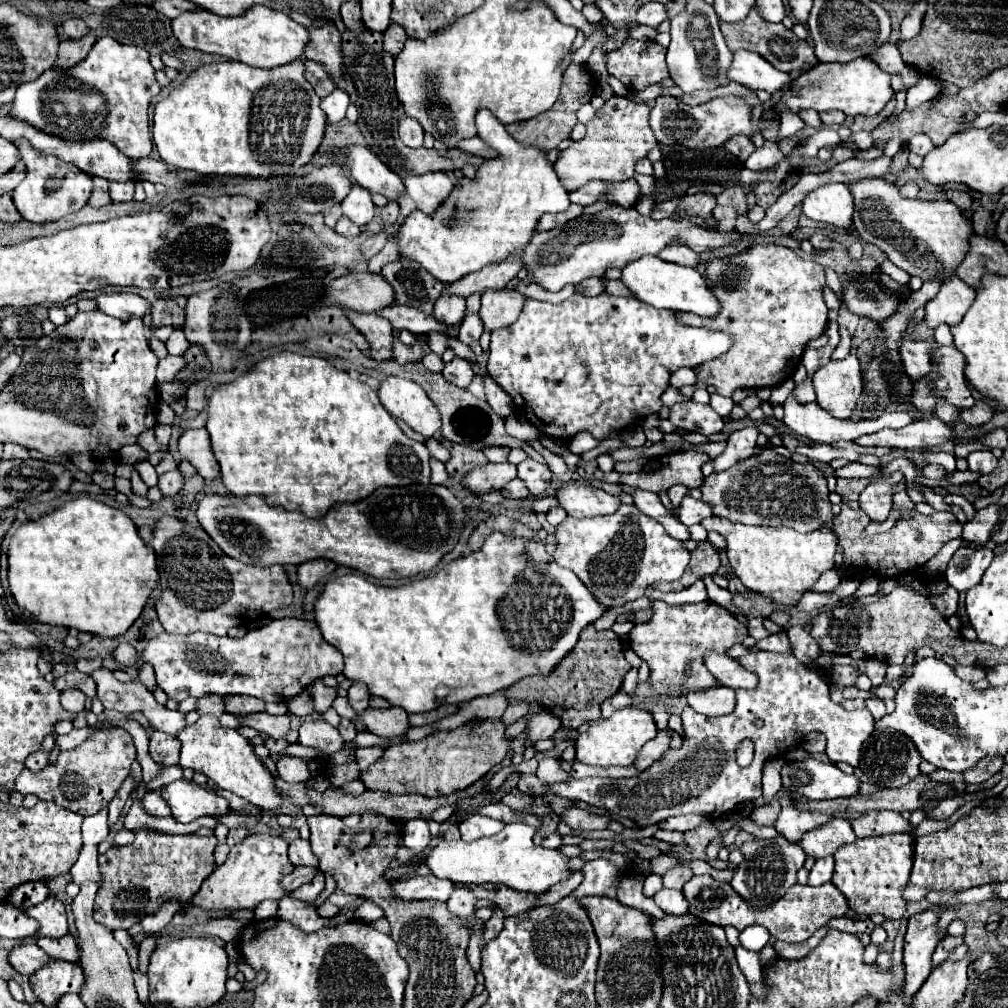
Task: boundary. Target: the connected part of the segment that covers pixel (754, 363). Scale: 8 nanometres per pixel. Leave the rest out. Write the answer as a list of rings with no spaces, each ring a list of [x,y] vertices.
[[[755,245],[741,255],[713,259],[707,265],[705,277],[711,285],[711,291],[719,295],[719,301],[723,305],[721,315],[707,319],[689,313],[677,313],[677,319],[685,325],[723,329],[735,337],[735,345],[723,357],[695,367],[695,375],[713,385],[717,393],[729,397],[735,389],[775,387],[789,379],[799,365],[807,343],[811,339],[817,339],[829,321],[827,305],[823,301],[825,269],[815,261],[801,259],[787,247]]]

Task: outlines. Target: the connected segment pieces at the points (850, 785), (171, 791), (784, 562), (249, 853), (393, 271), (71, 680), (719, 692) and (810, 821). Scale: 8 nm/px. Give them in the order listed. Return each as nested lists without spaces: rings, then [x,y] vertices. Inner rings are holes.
[[[805,759],[785,763],[781,769],[783,787],[799,793],[811,801],[853,797],[859,793],[861,781],[855,775],[845,775],[835,763],[823,763],[817,759]]]
[[[183,779],[165,785],[163,797],[167,799],[167,803],[173,811],[173,817],[179,823],[191,823],[203,815],[223,817],[223,815],[231,813],[227,799],[219,797],[213,791],[191,785]]]
[[[707,517],[701,521],[705,529],[713,529],[727,539],[727,557],[735,577],[749,589],[759,593],[769,603],[797,605],[821,573],[835,567],[837,535],[831,529],[817,529],[811,533],[797,533],[793,529],[771,529],[731,523],[721,517]]]
[[[253,833],[243,843],[231,847],[229,859],[219,865],[193,895],[191,905],[205,911],[215,911],[219,915],[229,915],[235,909],[255,909],[265,899],[281,899],[289,893],[283,893],[279,885],[281,877],[291,873],[293,865],[287,859],[287,847],[283,837],[273,837],[267,833]]]
[[[393,261],[385,265],[381,273],[393,287],[397,305],[415,307],[425,315],[433,313],[433,305],[445,289],[441,281],[435,281],[425,269],[419,269],[415,261]]]
[[[79,671],[65,673],[63,677],[55,679],[53,681],[53,687],[59,689],[59,691],[65,691],[65,689],[75,687],[75,689],[83,691],[87,697],[95,697],[95,681],[93,681],[93,677],[91,675],[85,675],[85,673],[79,673]]]
[[[715,687],[715,689],[707,689],[707,693],[689,693],[687,701],[695,711],[707,717],[721,717],[733,713],[735,689]]]
[[[783,797],[781,799],[781,813],[775,821],[775,829],[787,839],[787,841],[799,841],[807,831],[813,831],[821,827],[823,823],[831,821],[833,817],[823,815],[819,811],[803,811],[795,807],[795,801]]]

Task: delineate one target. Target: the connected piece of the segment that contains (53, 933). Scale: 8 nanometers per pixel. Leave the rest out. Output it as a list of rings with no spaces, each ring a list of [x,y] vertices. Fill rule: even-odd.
[[[47,897],[43,903],[25,911],[29,917],[37,919],[41,929],[39,937],[63,937],[67,935],[67,915],[59,899]]]

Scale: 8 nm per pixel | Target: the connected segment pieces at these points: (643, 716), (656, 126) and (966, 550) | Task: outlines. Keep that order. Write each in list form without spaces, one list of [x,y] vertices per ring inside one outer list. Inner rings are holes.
[[[637,707],[617,709],[609,719],[591,723],[589,729],[577,737],[577,741],[575,741],[577,761],[587,763],[587,765],[599,765],[599,767],[633,765],[641,747],[649,739],[655,739],[655,735],[657,735],[657,727],[655,727],[653,715],[649,711],[637,709]]]
[[[735,95],[717,97],[697,107],[689,107],[677,101],[675,97],[659,97],[655,107],[651,107],[649,123],[661,145],[683,145],[689,149],[719,147],[735,135],[753,137],[761,129],[761,125],[753,123],[751,119],[751,105],[747,105],[743,97],[735,97]]]
[[[959,547],[959,551],[951,557],[945,579],[951,587],[965,593],[971,587],[979,585],[985,569],[993,561],[993,553],[987,547]]]

